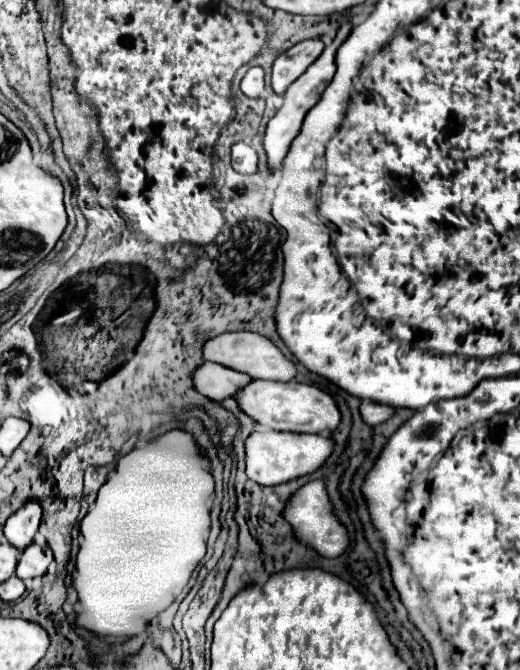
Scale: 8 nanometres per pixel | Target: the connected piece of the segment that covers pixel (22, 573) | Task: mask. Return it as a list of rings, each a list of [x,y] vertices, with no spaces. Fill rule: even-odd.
[[[34,542],[32,546],[22,550],[20,560],[18,560],[18,568],[16,568],[16,576],[20,576],[22,580],[42,576],[50,562],[52,562],[52,550],[48,546],[38,546]]]

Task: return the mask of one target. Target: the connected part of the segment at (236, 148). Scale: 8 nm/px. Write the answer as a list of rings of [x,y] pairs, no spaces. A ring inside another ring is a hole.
[[[246,142],[232,144],[232,168],[240,174],[254,174],[256,172],[258,156]]]

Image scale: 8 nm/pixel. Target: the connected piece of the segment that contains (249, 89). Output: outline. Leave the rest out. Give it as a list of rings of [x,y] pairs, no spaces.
[[[258,66],[250,68],[242,78],[240,88],[248,98],[258,98],[264,92],[264,70]]]

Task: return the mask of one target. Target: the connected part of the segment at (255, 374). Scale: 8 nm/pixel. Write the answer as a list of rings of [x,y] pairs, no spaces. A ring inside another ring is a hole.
[[[226,332],[214,336],[212,340],[208,340],[208,344],[202,346],[202,356],[208,362],[216,362],[226,368],[234,368],[236,372],[244,372],[246,376],[252,376],[252,380],[288,382],[296,376],[296,366],[290,360],[286,360],[268,338],[254,332]]]

